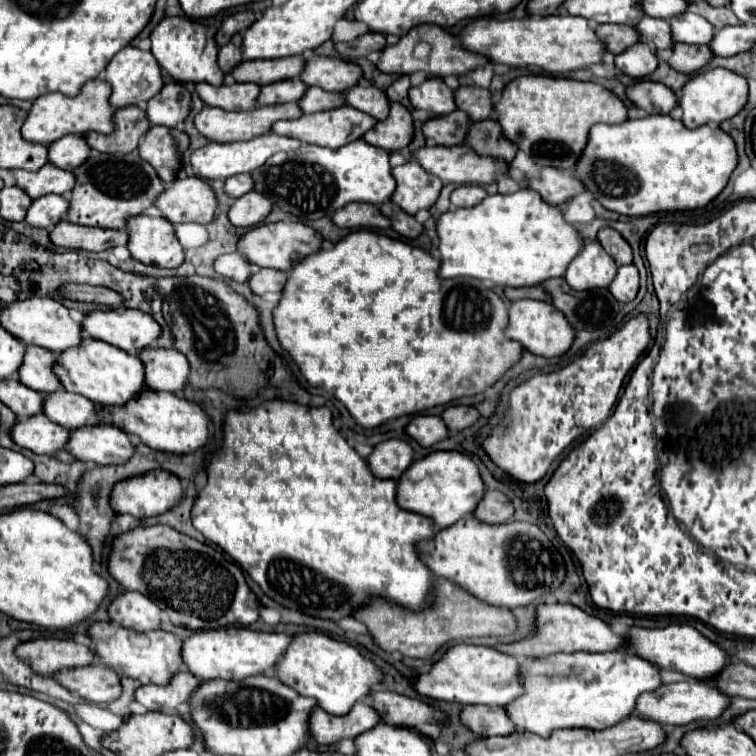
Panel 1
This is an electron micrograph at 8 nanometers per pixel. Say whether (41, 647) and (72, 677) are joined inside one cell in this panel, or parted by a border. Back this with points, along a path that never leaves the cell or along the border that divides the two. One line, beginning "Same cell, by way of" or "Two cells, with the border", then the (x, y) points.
Two cells, with the border (52, 675), (54, 675), (56, 672), (59, 672), (60, 670), (64, 671), (64, 668), (79, 668), (93, 665)

